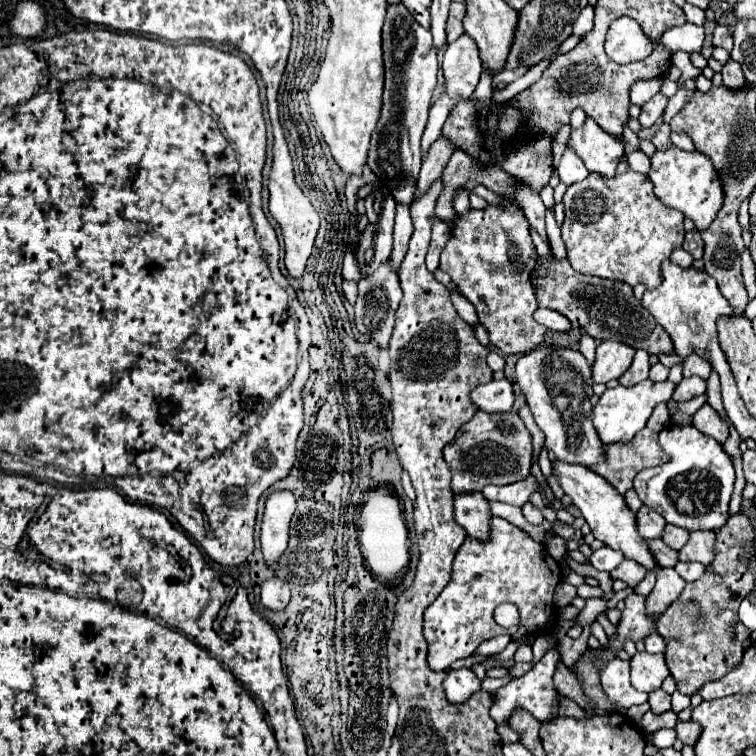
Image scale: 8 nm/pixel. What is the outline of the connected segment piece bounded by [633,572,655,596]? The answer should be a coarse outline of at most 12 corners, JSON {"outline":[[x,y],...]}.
{"outline":[[647,572],[633,592],[647,596],[653,590],[655,574]]}

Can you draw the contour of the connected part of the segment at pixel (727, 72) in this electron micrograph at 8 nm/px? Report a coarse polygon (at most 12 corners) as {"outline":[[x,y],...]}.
{"outline":[[729,60],[723,66],[723,84],[729,90],[741,90],[747,80],[741,64]]}

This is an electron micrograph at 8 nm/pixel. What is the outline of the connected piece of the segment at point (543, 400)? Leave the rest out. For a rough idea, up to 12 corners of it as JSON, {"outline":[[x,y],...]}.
{"outline":[[541,346],[517,362],[545,448],[605,460],[591,422],[591,366]]}

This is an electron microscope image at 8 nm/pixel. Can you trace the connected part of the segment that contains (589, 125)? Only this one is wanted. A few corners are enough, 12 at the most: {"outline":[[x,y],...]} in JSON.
{"outline":[[591,118],[571,132],[567,146],[589,172],[615,176],[623,140]]}

